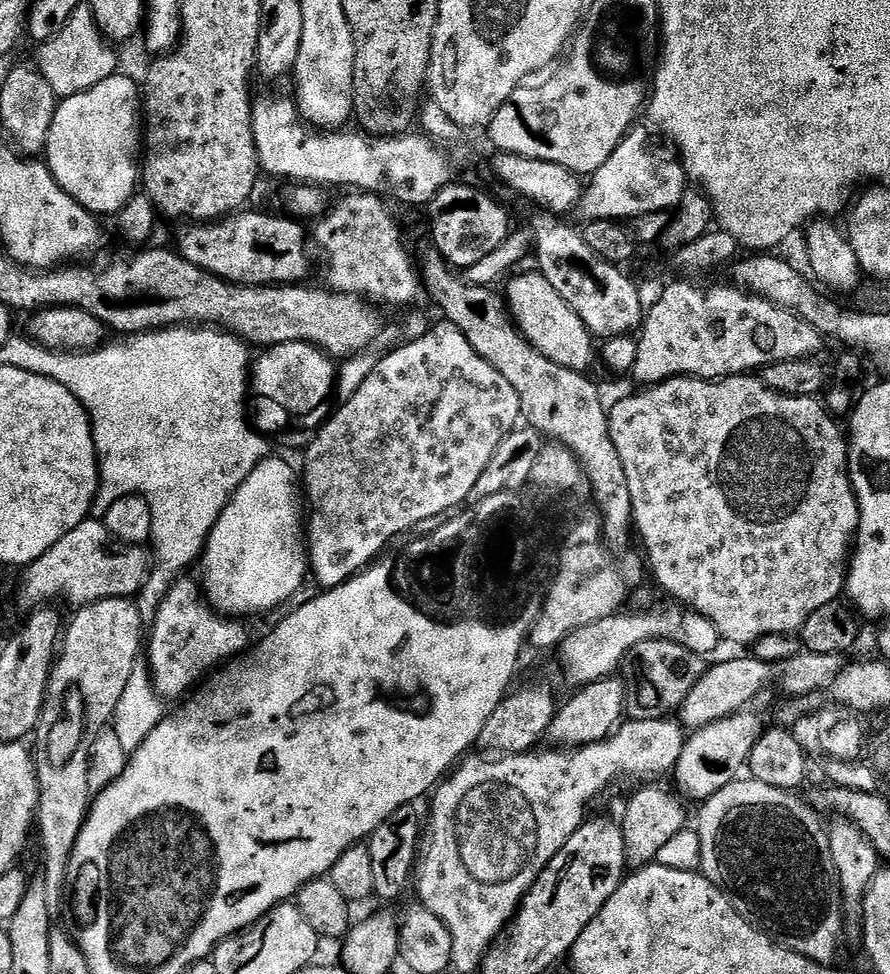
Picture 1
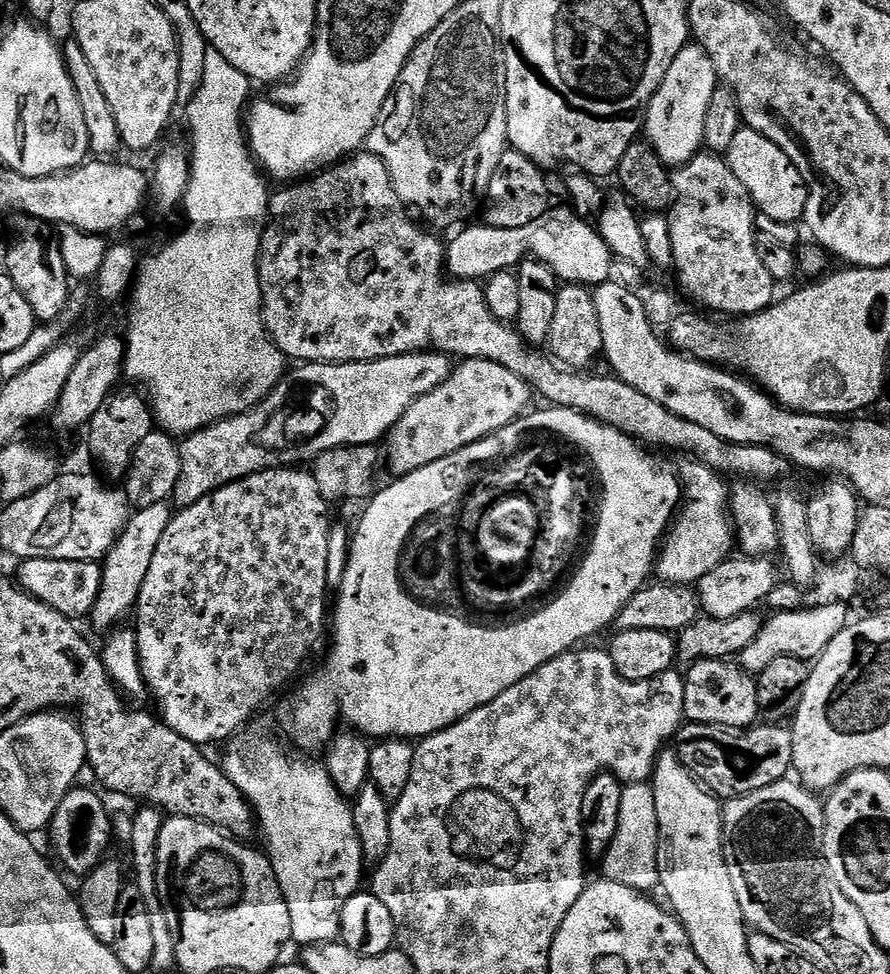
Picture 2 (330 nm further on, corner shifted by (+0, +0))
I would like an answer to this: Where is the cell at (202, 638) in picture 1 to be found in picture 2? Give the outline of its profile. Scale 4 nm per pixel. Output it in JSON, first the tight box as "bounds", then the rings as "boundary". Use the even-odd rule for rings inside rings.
{"bounds":[134,466,334,746],"boundary":[[[289,466],[286,468],[267,468],[258,474],[250,474],[238,482],[227,484],[218,490],[214,490],[206,498],[202,498],[198,502],[181,507],[179,511],[173,515],[170,526],[166,526],[166,530],[162,534],[162,542],[158,542],[158,550],[154,550],[154,559],[150,561],[150,571],[146,573],[146,582],[142,582],[140,599],[134,609],[135,620],[138,618],[136,625],[134,625],[134,631],[136,633],[137,650],[140,655],[141,671],[147,683],[147,691],[151,693],[151,695],[156,695],[156,700],[160,703],[161,713],[159,712],[159,715],[162,717],[164,723],[170,726],[170,730],[174,730],[182,738],[186,738],[190,742],[201,746],[220,744],[223,740],[228,739],[228,741],[231,741],[233,739],[231,736],[303,666],[304,659],[308,656],[308,651],[319,642],[320,635],[324,632],[324,615],[326,615],[327,612],[329,615],[330,612],[330,596],[328,600],[328,587],[330,587],[330,581],[328,579],[328,555],[334,546],[334,540],[332,540],[332,520],[328,517],[328,508],[330,508],[330,502],[322,494],[316,477],[312,475],[311,471],[305,470],[300,466]]]}

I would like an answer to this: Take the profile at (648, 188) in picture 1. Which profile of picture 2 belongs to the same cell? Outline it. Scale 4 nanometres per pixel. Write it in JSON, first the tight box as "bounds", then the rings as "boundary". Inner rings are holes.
{"bounds":[646,44,718,166],"boundary":[[[685,44],[666,74],[659,90],[648,105],[646,140],[669,166],[688,164],[701,151],[706,130],[706,116],[718,87],[716,67],[703,46]]]}

